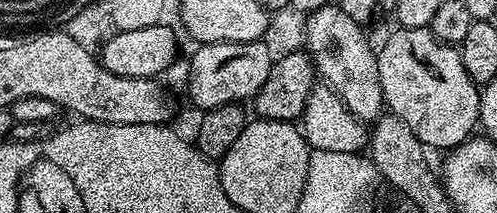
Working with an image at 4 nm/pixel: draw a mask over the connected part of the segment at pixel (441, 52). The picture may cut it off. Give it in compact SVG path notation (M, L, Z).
M394 28L394 33L379 45L377 62L379 63L379 83L383 87L383 95L388 112L392 116L403 119L411 131L421 140L422 145L430 150L448 151L456 149L464 141L470 140L469 133L479 125L481 115L481 94L479 86L467 75L467 67L463 67L460 52L454 46L444 45L428 29Z

